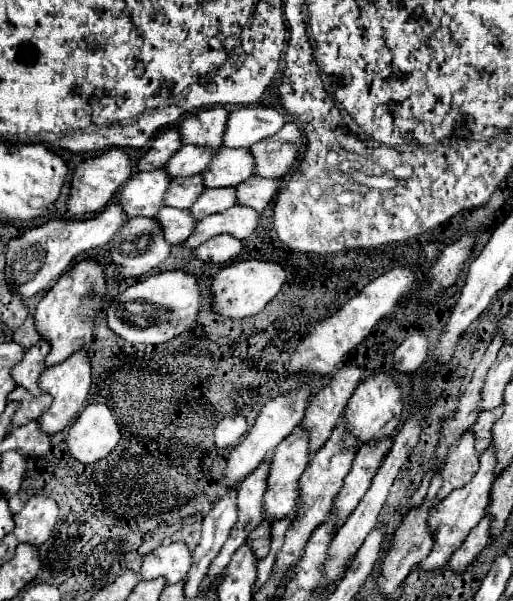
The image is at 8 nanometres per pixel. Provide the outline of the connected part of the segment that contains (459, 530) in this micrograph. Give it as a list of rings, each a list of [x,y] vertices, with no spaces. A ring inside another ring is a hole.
[[[488,447],[482,455],[480,455],[480,469],[478,473],[472,477],[472,481],[456,491],[452,491],[432,513],[428,523],[432,525],[432,533],[434,533],[434,549],[430,551],[430,555],[420,563],[422,569],[432,571],[438,567],[444,567],[450,559],[450,555],[464,543],[464,537],[470,533],[470,529],[474,525],[478,525],[478,521],[486,515],[486,509],[490,505],[490,491],[494,487],[496,481],[496,449]]]

